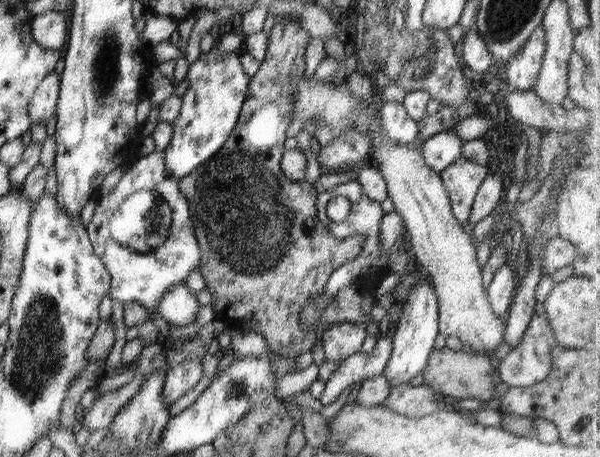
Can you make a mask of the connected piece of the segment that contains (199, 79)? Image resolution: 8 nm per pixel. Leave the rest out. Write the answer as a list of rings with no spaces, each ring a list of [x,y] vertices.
[[[217,47],[212,48],[208,53],[201,53],[201,56],[190,64],[190,68],[188,69],[186,79],[189,81],[187,83],[188,89],[184,92],[182,98],[182,105],[177,118],[173,121],[173,129],[174,133],[172,134],[172,140],[170,140],[170,144],[166,146],[163,150],[164,157],[165,157],[165,168],[170,175],[175,175],[179,181],[185,176],[188,175],[190,172],[193,172],[198,166],[202,165],[206,160],[214,157],[215,153],[220,151],[220,148],[227,142],[227,139],[232,135],[232,131],[236,127],[238,123],[238,116],[242,111],[242,104],[246,97],[248,97],[248,88],[251,78],[244,72],[242,68],[242,64],[240,64],[240,56],[236,55],[235,53],[219,53]]]

